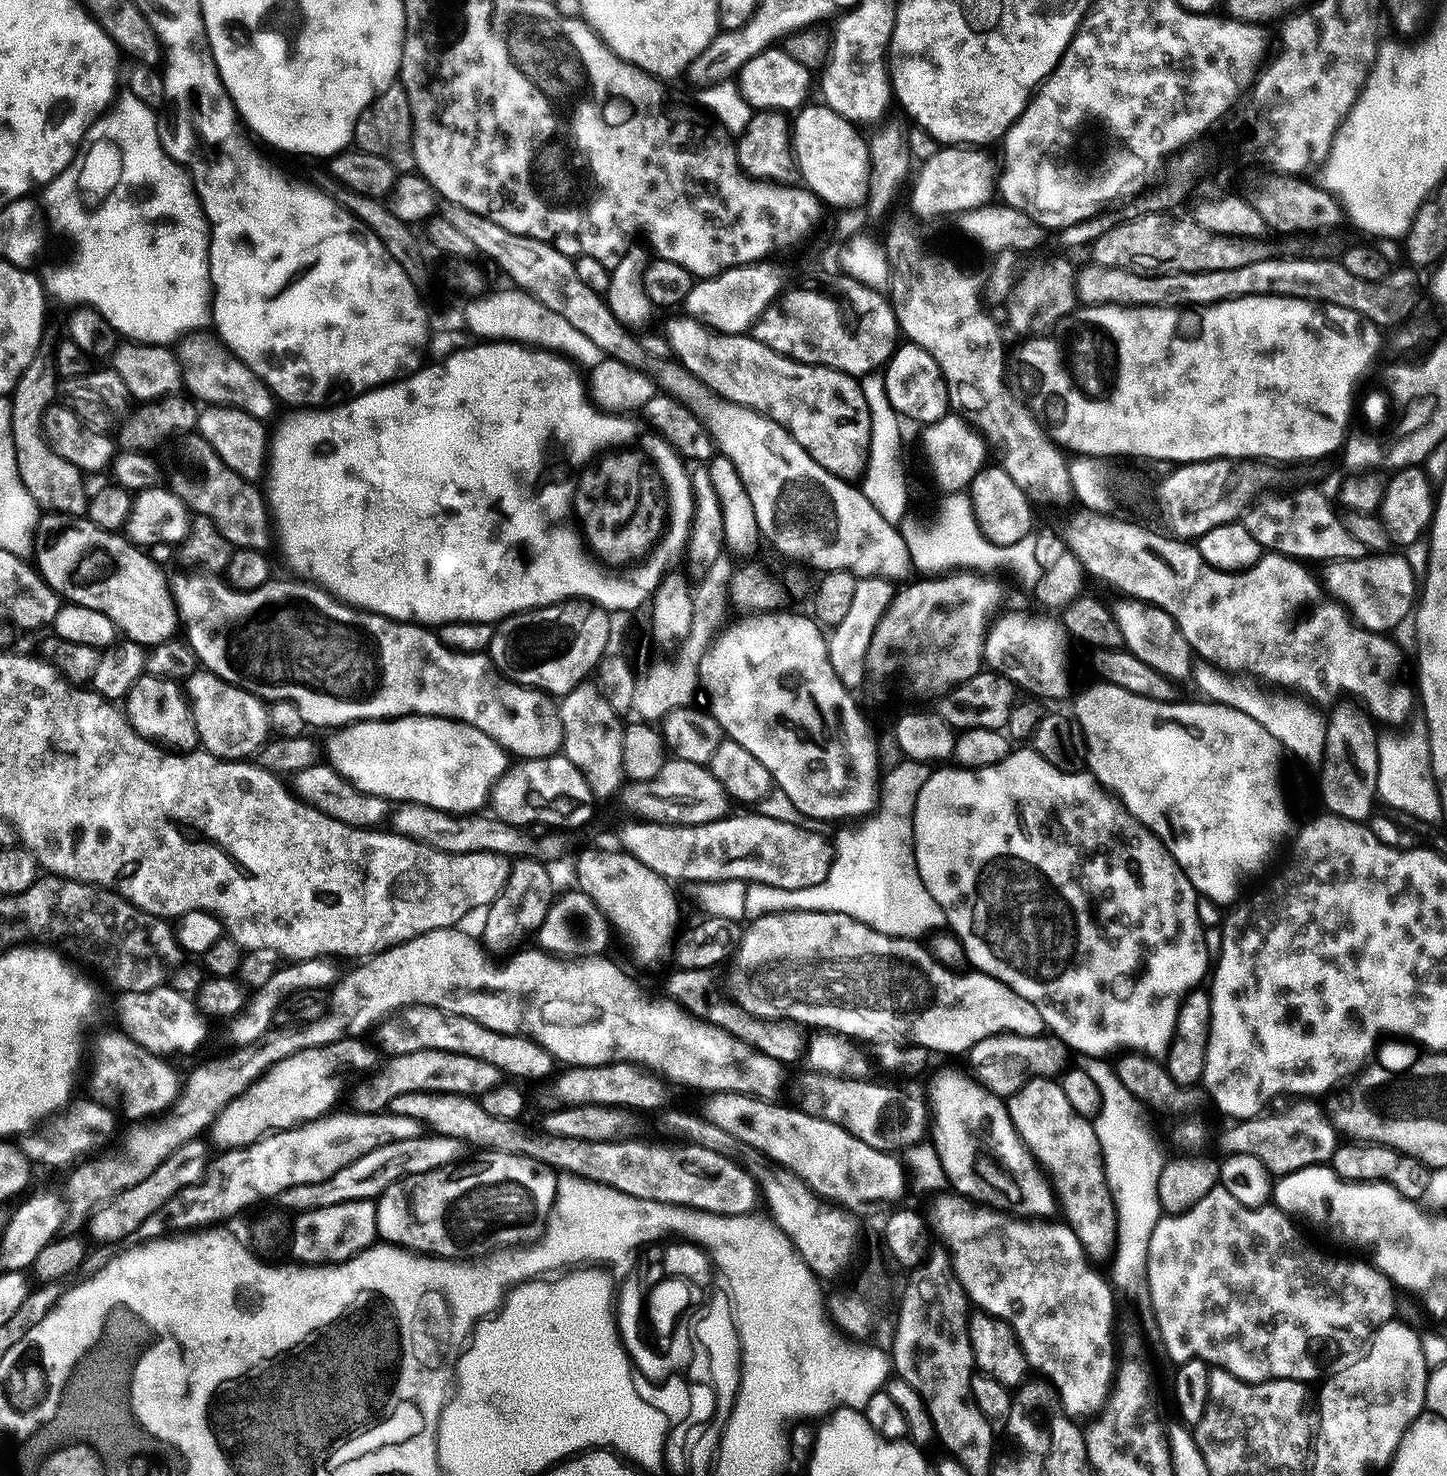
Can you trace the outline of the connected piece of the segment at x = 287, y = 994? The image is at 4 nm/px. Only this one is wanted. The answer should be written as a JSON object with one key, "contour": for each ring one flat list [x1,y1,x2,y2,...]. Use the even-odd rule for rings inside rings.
{"contour":[[319,956,309,960,294,960,277,968,276,973,266,981,266,986,255,989,251,993,244,1010,239,1015,231,1017,233,1040,238,1044,244,1044,243,1046,255,1044,268,1033,269,1028,273,1027,276,1012,289,998,302,992,331,989,342,975,341,969,336,969,336,964,335,959]]}

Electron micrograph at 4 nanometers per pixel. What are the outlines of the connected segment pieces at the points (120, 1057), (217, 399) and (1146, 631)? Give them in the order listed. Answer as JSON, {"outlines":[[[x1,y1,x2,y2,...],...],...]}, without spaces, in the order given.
{"outlines":[[[115,1031,110,1036,102,1037,96,1048,96,1062,92,1066,91,1099,115,1110,123,1119,125,1116,126,1119,132,1120,128,1122,144,1122,150,1118,147,1116,156,1116,159,1112,167,1113,180,1095,182,1076,168,1065,169,1061,165,1057,146,1051,142,1046,138,1046,138,1042,125,1036,123,1031]],[[199,330,185,335,178,344,178,359,183,385,193,392,191,395,197,401,204,400,200,402,208,406,237,408,265,422,271,421,271,416,278,409,276,397,258,378,258,374,254,374,254,370,242,363,211,331]],[[1120,598,1120,601,1114,604,1114,615,1119,629,1122,630,1123,647,1138,658,1142,658,1146,666,1154,666,1158,674,1168,677,1173,682,1181,682,1180,680,1191,674,1194,651,1182,630,1174,622,1174,618,1166,614,1166,610,1145,604,1143,600]]]}

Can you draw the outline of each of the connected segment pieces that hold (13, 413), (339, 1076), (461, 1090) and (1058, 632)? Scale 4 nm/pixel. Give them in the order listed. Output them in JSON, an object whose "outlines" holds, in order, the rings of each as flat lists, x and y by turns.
{"outlines":[[[53,361,46,364,30,362,10,393,10,430,14,438,18,474,22,478,22,486,26,486,30,498,34,498,41,509,63,512,65,516,84,516,88,510,85,473,66,462,66,458,54,454,44,437,44,412,57,396,58,375]],[[345,1038,326,1046,298,1050,298,1054,290,1054,290,1058,282,1058,282,1062,270,1066,267,1072,262,1073,247,1090,238,1094,238,1098,234,1098,218,1113,210,1129,210,1137,212,1136,213,1140,211,1143,213,1145,216,1143,217,1149,220,1150,242,1148,264,1138,269,1133,286,1131,329,1115,337,1107,336,1099,340,1096,340,1083,343,1082,344,1075,347,1072,373,1071,371,1068,376,1064,377,1049,369,1044,364,1038]],[[414,1050,414,1054,393,1056,387,1062,388,1069,381,1076,373,1075,371,1077,373,1080,357,1094,355,1111,385,1111,392,1098,411,1092,479,1098,482,1094,486,1094,486,1090,494,1090,506,1080,504,1073,498,1070,498,1066,490,1066,490,1062,482,1058,470,1058,470,1054,454,1054,446,1050]],[[1008,612,1005,616,998,617,988,632,988,641,982,644,983,663,985,660,988,663,985,665,991,671,999,672,1001,676,1006,676,1013,682,1020,679,1024,684,1033,684,1041,692,1041,694,1039,693,1041,697,1049,696,1052,700,1062,699,1068,692,1068,643,1070,643,1070,637,1067,627,1059,619,1056,620,1042,620,1031,616,1028,612]]]}

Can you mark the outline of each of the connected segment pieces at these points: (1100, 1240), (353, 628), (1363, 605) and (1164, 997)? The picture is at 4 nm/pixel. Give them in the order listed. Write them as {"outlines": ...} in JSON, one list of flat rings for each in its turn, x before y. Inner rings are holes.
{"outlines":[[[1033,1076,1013,1096,1007,1097,1006,1103,1016,1133,1022,1138,1025,1146,1032,1151,1036,1163,1050,1177,1062,1203,1062,1212,1068,1215,1066,1223,1078,1238,1078,1242,1082,1242,1084,1253,1093,1262,1111,1261,1115,1251,1118,1219,1110,1190,1107,1188,1103,1158,1093,1121,1087,1116,1078,1114,1074,1106,1070,1106,1066,1094,1062,1094,1060,1083,1046,1076]],[[193,571,193,576,188,576,180,585,174,589,175,608,178,613,179,623,182,625,182,632,185,632,186,643,196,653,199,663,207,671,212,672,218,678,222,678,231,684,238,684,248,692,253,692,265,702,278,700,292,700,298,706,305,725,316,728,339,729,356,723,358,720,390,720,398,716,442,716,449,720,463,720,465,724,472,724,474,727,487,733,512,754,521,752,524,758,535,758,538,756,555,756,561,751,564,743,564,730,562,718,557,701,546,692,539,692,536,688,528,688,525,684,515,684,513,680,506,679,503,672,492,663,491,659,484,654,473,654,470,652,456,652,453,648,447,648,440,640,435,631,427,627,414,624,406,620,391,620,380,616,376,612,366,612,353,608,351,604,345,604,343,600,336,599,328,592,325,592,319,584,309,582,304,578,291,578,292,580,279,580,273,578,262,586,247,592,233,588,227,579,216,574,205,574,203,571]],[[1365,554,1358,560,1334,560,1325,567,1328,569,1325,570,1324,576,1322,572,1322,582,1327,593,1350,610,1357,624,1381,634,1391,633,1391,628,1398,627,1407,616,1409,619,1418,600,1418,576,1412,571,1407,555,1392,555]],[[1020,746,1013,750,1002,762,991,764,990,766,982,766,981,768,964,768,961,766,951,766,952,768,944,768,948,766,940,766,940,768,931,773,926,782,926,786,922,786,921,792,917,796,916,805,913,808,913,850,917,858,918,874,921,875,921,880,926,886,926,890,930,892,930,896,938,902,938,906,944,912,944,919,947,927,950,929,951,935,959,940,963,948,963,959,969,960,971,967,977,972,984,972,987,976,993,976,998,982,1002,982,1006,986,1010,986,1010,990,1014,990,1014,994,1022,994,1022,998,1026,998,1026,1002,1030,1002,1038,1010,1038,1014,1042,1014,1044,1019,1045,1029,1057,1040,1064,1043,1065,1048,1073,1053,1080,1052,1081,1057,1095,1056,1107,1057,1107,1052,1115,1053,1117,1050,1131,1050,1133,1052,1143,1052,1146,1056,1160,1058,1168,1051,1168,1046,1172,1041,1172,1034,1176,1029,1176,1015,1180,1009,1180,1002,1184,995,1193,991,1197,987,1196,984,1205,976,1210,968,1210,953,1206,950,1206,942,1204,934,1206,931,1205,925,1200,925,1200,908,1196,905,1198,901,1198,893,1196,887,1188,881,1186,874,1178,866,1178,862,1173,858,1169,845,1160,837,1155,836,1147,826,1142,822,1138,822,1138,818,1131,816,1126,811,1123,804,1120,803,1117,797,1113,796,1107,788,1100,787,1096,783,1095,776,1087,770,1081,772,1064,772,1061,765,1051,764,1046,758,1042,758,1040,753,1031,746]]]}

